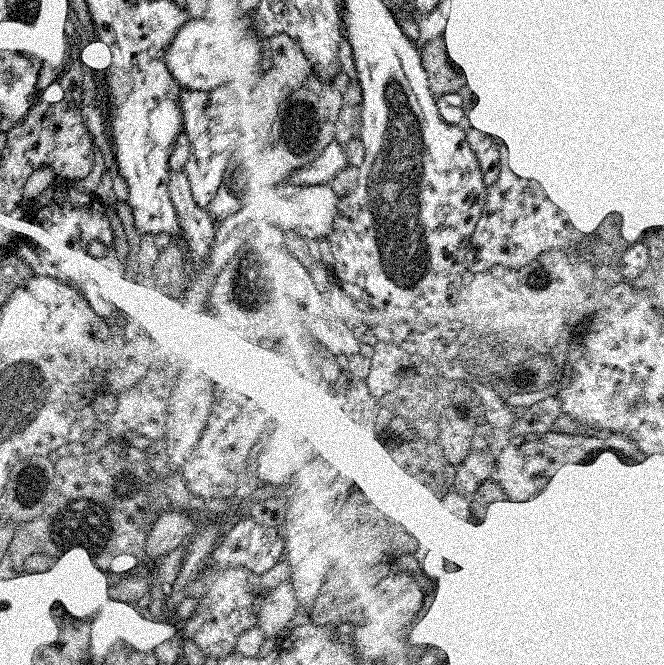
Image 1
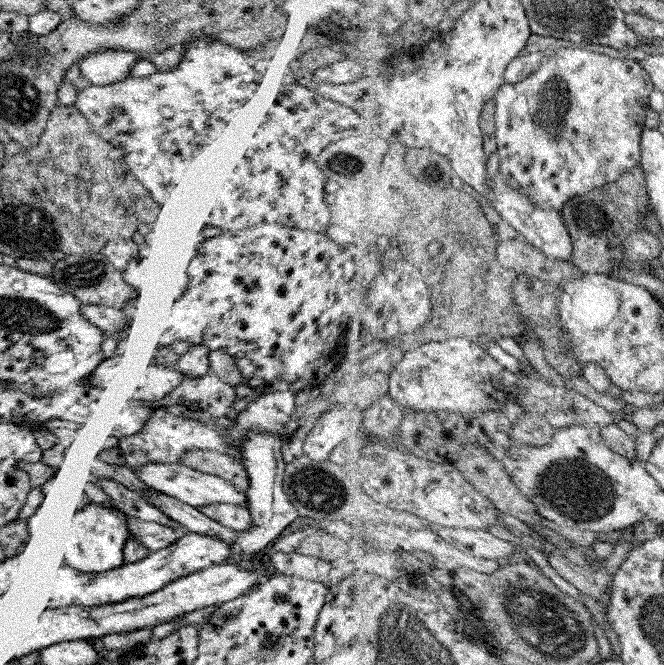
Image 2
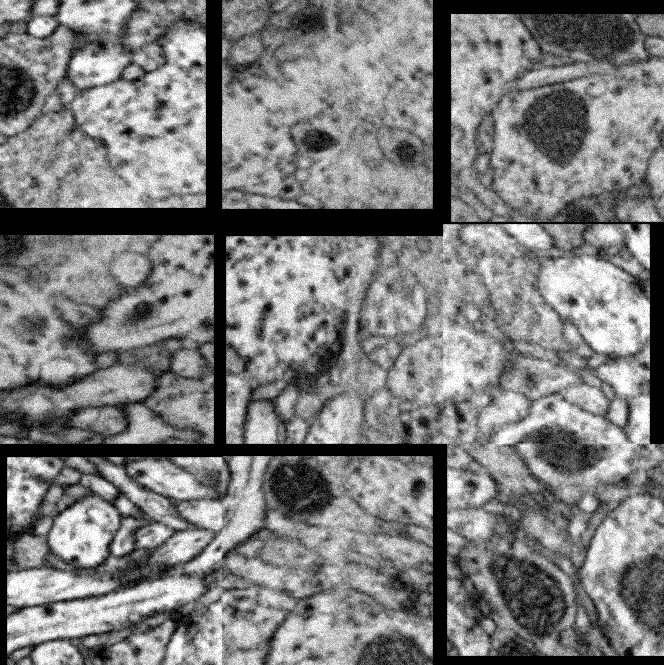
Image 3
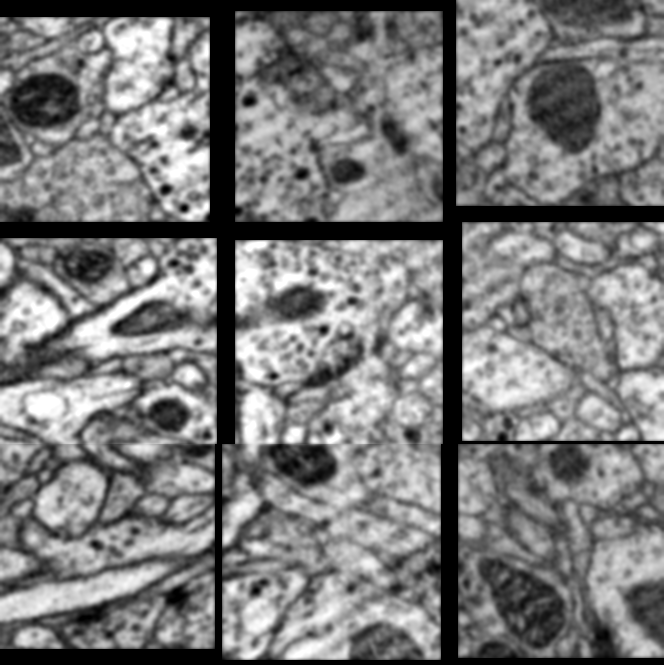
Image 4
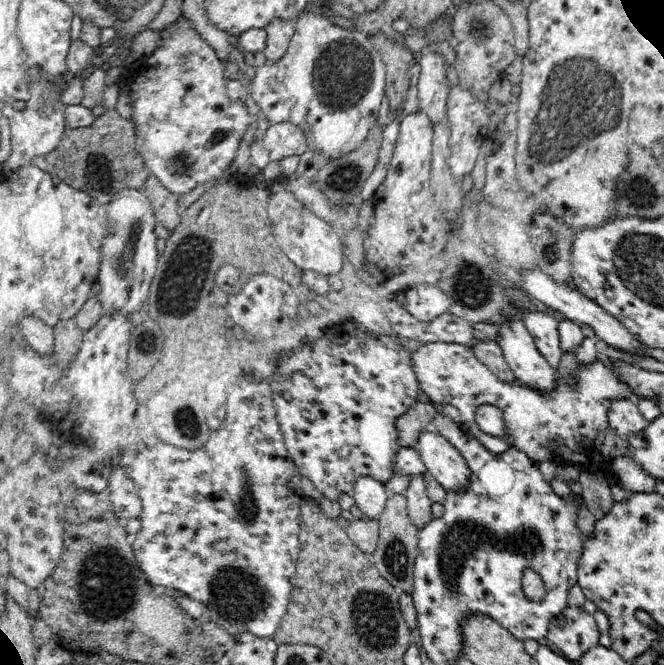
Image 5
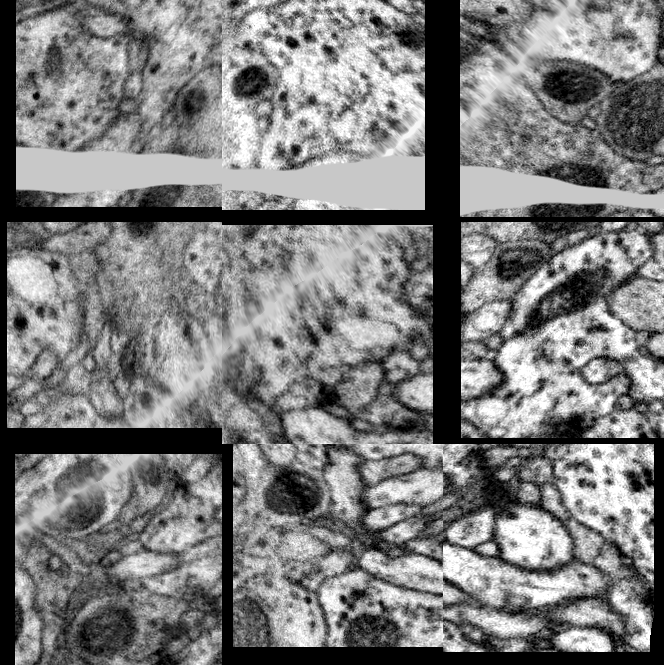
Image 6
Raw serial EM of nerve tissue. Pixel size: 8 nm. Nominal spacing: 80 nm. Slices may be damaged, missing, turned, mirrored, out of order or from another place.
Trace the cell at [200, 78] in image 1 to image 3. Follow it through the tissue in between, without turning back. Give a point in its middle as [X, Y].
[81, 533]

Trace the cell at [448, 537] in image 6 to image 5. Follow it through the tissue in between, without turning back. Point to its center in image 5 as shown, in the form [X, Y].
[625, 418]

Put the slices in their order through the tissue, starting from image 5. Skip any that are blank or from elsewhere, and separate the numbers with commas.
5, 6, 2, 3, 4, 1

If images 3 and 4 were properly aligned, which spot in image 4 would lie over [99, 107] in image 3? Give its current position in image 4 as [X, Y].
[139, 123]

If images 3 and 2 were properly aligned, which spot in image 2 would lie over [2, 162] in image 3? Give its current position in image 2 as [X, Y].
[26, 174]

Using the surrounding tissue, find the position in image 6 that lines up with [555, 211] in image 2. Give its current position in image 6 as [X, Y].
[62, 198]

